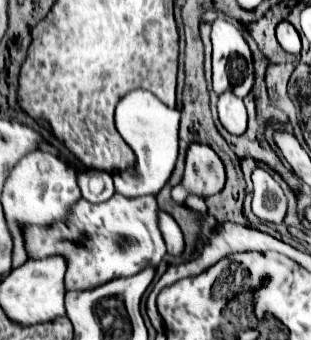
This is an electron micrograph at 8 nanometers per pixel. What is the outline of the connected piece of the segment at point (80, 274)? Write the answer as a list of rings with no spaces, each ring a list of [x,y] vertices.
[[[114,194],[110,200],[100,204],[80,198],[70,206],[66,220],[58,220],[50,226],[22,226],[24,248],[28,258],[62,256],[66,262],[66,290],[90,290],[114,278],[132,276],[138,274],[138,270],[160,264],[166,254],[166,246],[158,234],[156,212],[158,204],[154,196],[126,198],[122,194]]]

